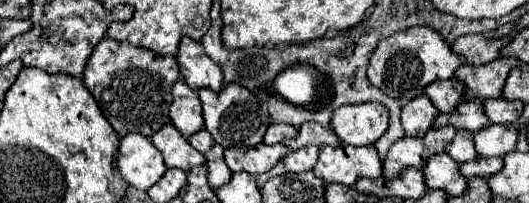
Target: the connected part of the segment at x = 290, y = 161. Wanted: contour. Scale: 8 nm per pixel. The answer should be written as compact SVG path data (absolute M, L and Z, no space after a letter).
M307 146L307 148L301 148L297 152L289 152L283 162L285 162L287 172L305 172L305 170L311 170L315 166L317 158L319 158L319 148Z

